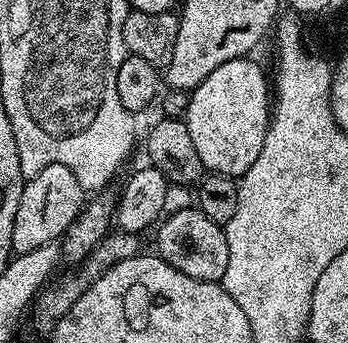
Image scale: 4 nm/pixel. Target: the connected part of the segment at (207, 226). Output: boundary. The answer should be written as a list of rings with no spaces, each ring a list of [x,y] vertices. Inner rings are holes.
[[[198,207],[170,213],[158,222],[154,230],[155,245],[159,248],[156,249],[157,256],[193,279],[222,282],[229,267],[229,243],[224,226],[213,223],[213,219],[206,217]]]

